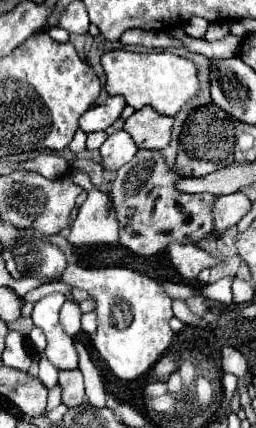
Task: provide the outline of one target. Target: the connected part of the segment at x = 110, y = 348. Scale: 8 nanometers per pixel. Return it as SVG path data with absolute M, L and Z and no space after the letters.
M67 265L55 281L63 281L73 289L83 289L97 301L97 333L93 343L101 359L107 361L119 379L129 381L141 377L173 341L173 331L169 327L173 319L171 297L163 291L159 281L125 267L87 269L81 265Z

